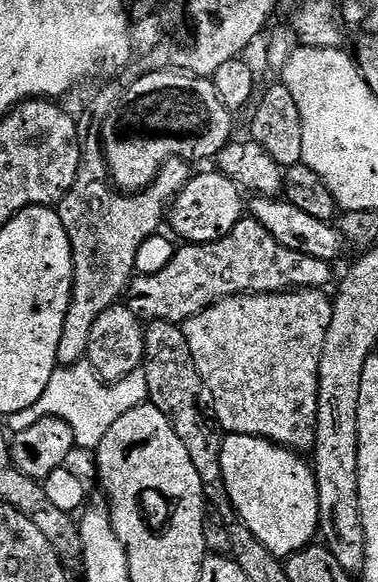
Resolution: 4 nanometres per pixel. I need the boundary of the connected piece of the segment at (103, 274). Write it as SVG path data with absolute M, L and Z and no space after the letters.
M109 85L93 101L89 113L80 114L77 122L79 143L81 144L81 162L75 183L71 191L56 206L56 211L61 217L63 227L67 231L67 239L71 243L73 252L73 294L71 303L67 307L67 319L63 323L63 335L59 335L59 351L57 352L58 366L68 367L80 365L86 360L91 343L91 327L95 327L95 319L103 315L112 305L118 304L124 298L129 282L135 276L135 255L139 255L139 247L149 237L158 236L157 229L167 217L167 206L172 202L185 184L191 173L190 162L176 159L164 162L153 182L146 184L141 192L132 195L122 195L115 191L111 184L109 168L105 166L105 153L101 149L101 126L109 118L113 106L117 104L123 92L122 86Z

